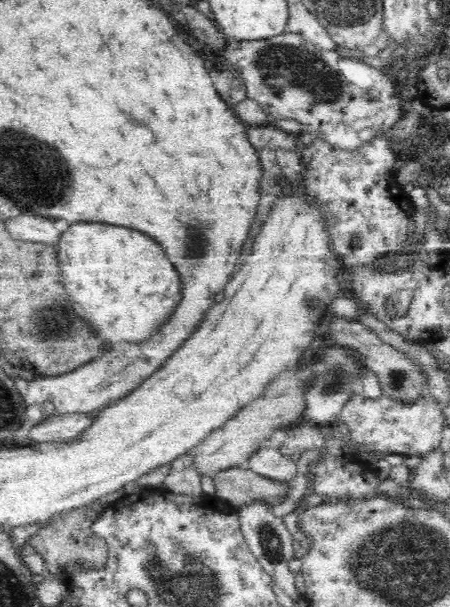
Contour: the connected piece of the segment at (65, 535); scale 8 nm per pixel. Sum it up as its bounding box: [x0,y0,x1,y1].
[30,504,109,585]

